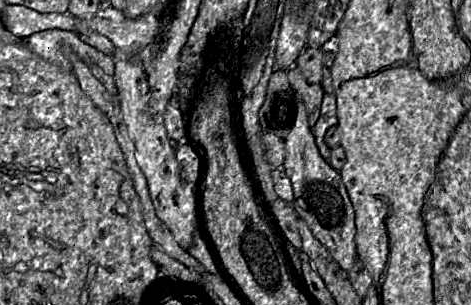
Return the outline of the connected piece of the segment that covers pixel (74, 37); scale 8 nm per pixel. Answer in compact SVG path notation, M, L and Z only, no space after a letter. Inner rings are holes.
M49 29L36 32L22 41L36 55L65 71L72 71L69 54L74 53L88 65L96 64L110 75L115 73L113 57L84 43L75 31Z

